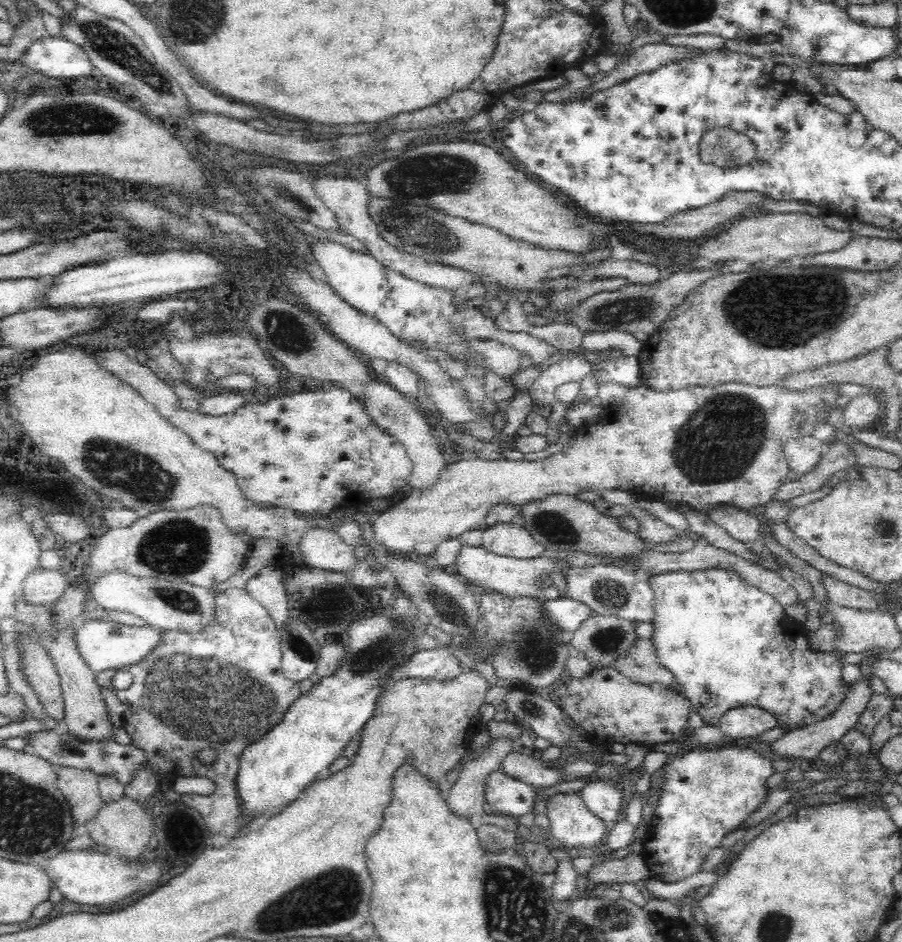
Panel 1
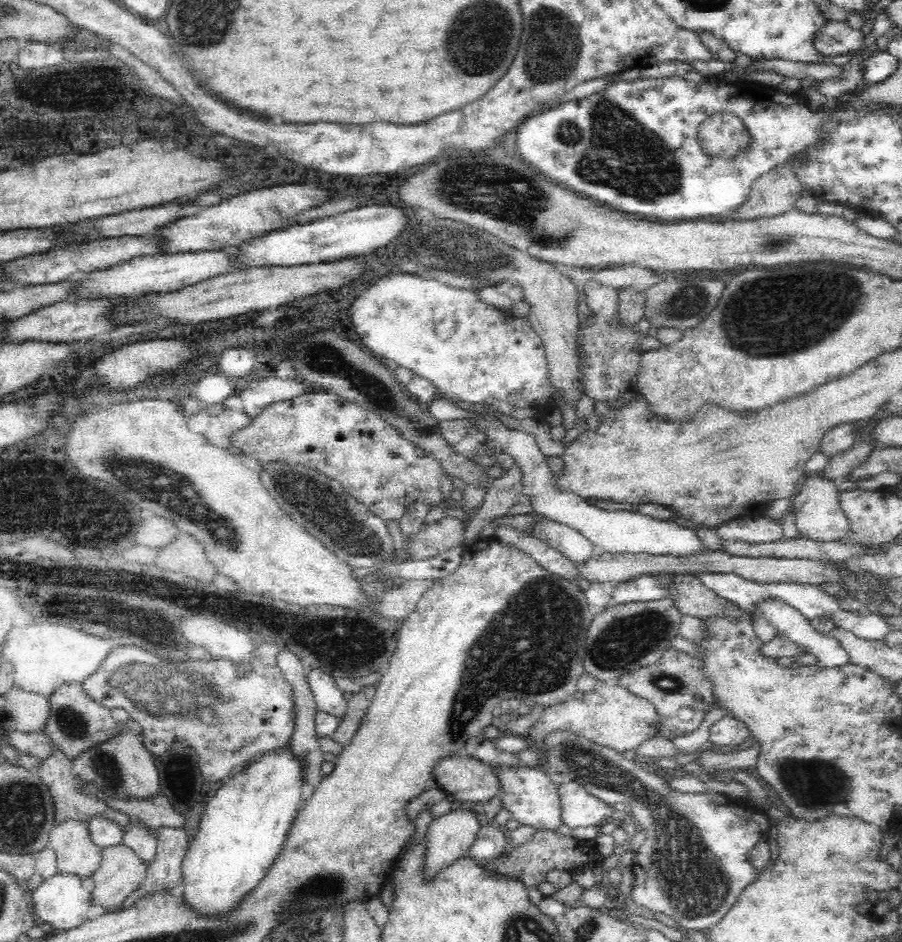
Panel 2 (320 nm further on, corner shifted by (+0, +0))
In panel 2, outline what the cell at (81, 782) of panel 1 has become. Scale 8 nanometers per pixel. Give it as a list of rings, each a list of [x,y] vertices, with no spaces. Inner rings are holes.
[[[69,817],[55,823],[49,834],[49,845],[57,856],[57,872],[76,873],[90,880],[101,861],[101,848],[92,841],[89,819]]]

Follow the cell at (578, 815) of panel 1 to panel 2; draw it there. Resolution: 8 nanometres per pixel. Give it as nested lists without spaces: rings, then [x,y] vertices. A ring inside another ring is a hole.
[[[522,766],[518,770],[513,768],[498,768],[496,775],[502,783],[500,800],[502,807],[510,811],[512,818],[518,820],[521,825],[528,825],[535,830],[556,830],[564,826],[562,801],[558,794],[558,786],[548,778],[548,771],[544,766]]]

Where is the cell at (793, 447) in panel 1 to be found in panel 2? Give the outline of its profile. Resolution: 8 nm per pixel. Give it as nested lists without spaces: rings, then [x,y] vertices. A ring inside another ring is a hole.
[[[822,473],[805,476],[792,500],[796,526],[804,538],[836,541],[847,531],[849,525],[840,507],[838,483],[823,476]]]

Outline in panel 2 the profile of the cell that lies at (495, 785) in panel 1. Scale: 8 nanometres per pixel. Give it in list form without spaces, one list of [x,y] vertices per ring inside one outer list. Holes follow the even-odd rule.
[[[464,753],[448,756],[436,764],[434,783],[446,789],[455,804],[485,804],[503,791],[493,768]]]

